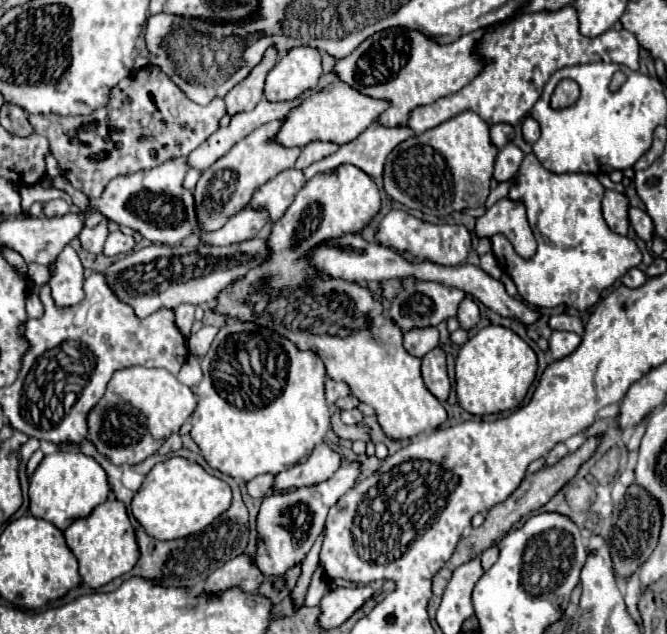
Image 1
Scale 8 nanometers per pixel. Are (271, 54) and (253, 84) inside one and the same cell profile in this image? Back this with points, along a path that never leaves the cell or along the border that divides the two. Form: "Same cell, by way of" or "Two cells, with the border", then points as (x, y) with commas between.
Same cell, by way of (261, 69)

